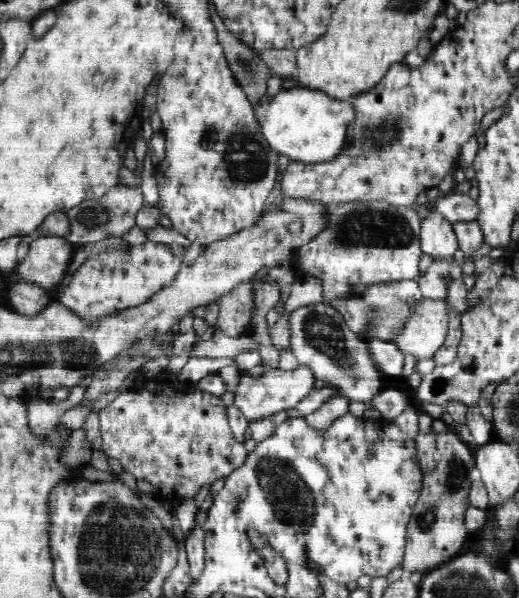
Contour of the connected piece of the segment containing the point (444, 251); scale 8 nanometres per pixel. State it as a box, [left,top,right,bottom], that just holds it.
[420,209,459,258]

